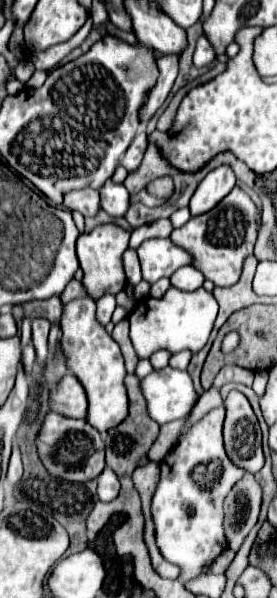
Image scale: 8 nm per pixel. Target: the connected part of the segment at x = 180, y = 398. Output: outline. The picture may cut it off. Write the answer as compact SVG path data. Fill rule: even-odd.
M182 350L178 354L174 354L170 358L170 366L158 370L158 372L152 372L150 376L146 376L142 380L142 392L146 392L146 402L148 402L148 414L158 422L158 424L166 424L166 422L172 422L172 420L182 420L190 414L190 410L194 408L194 404L198 402L198 392L194 390L194 384L192 384L192 378L190 374L184 370L190 362L190 356L192 352L188 350Z

